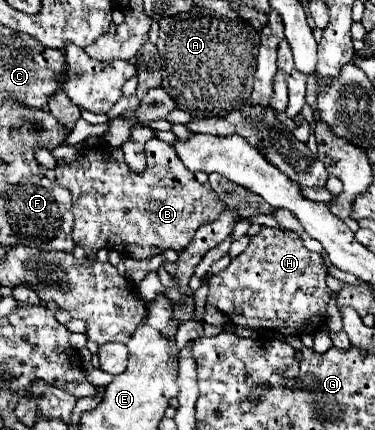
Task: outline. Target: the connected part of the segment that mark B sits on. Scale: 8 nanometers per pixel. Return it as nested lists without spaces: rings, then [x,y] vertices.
[[[152,138],[146,144],[146,170],[136,174],[128,168],[124,162],[120,148],[110,148],[108,144],[84,148],[74,162],[68,162],[66,166],[56,166],[56,182],[70,190],[72,194],[72,214],[74,214],[74,244],[86,250],[86,260],[94,262],[96,252],[100,248],[116,250],[122,256],[130,256],[136,260],[152,258],[168,248],[182,250],[190,244],[196,230],[202,224],[214,222],[222,210],[226,210],[226,204],[218,198],[218,194],[210,188],[208,174],[204,172],[190,172],[182,160],[178,160],[178,154],[174,152],[174,146],[168,142],[162,142],[160,138]]]

